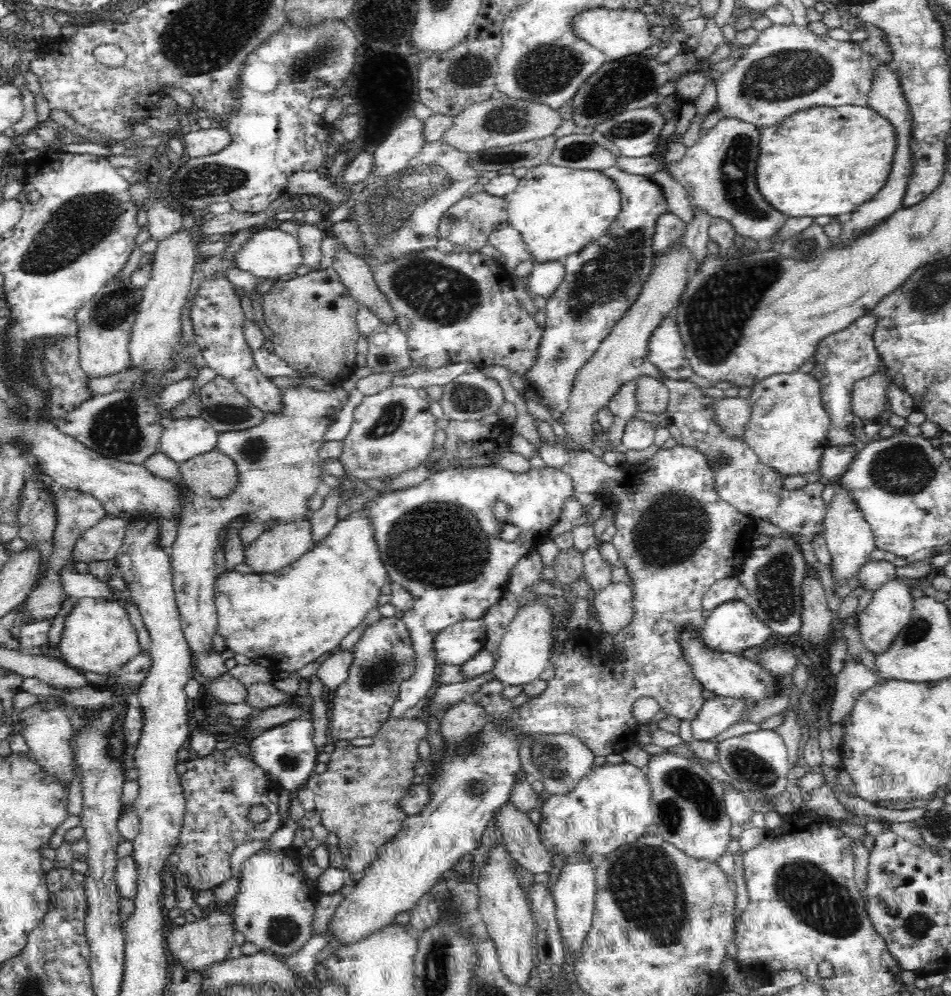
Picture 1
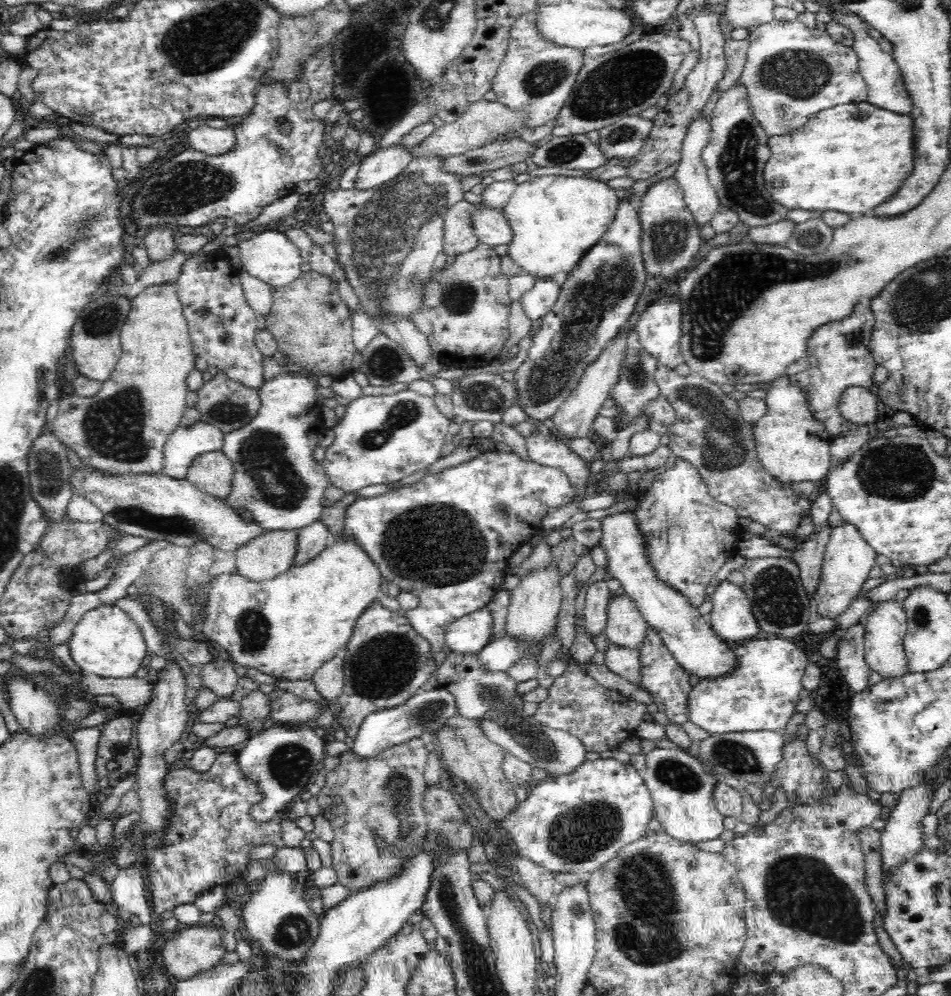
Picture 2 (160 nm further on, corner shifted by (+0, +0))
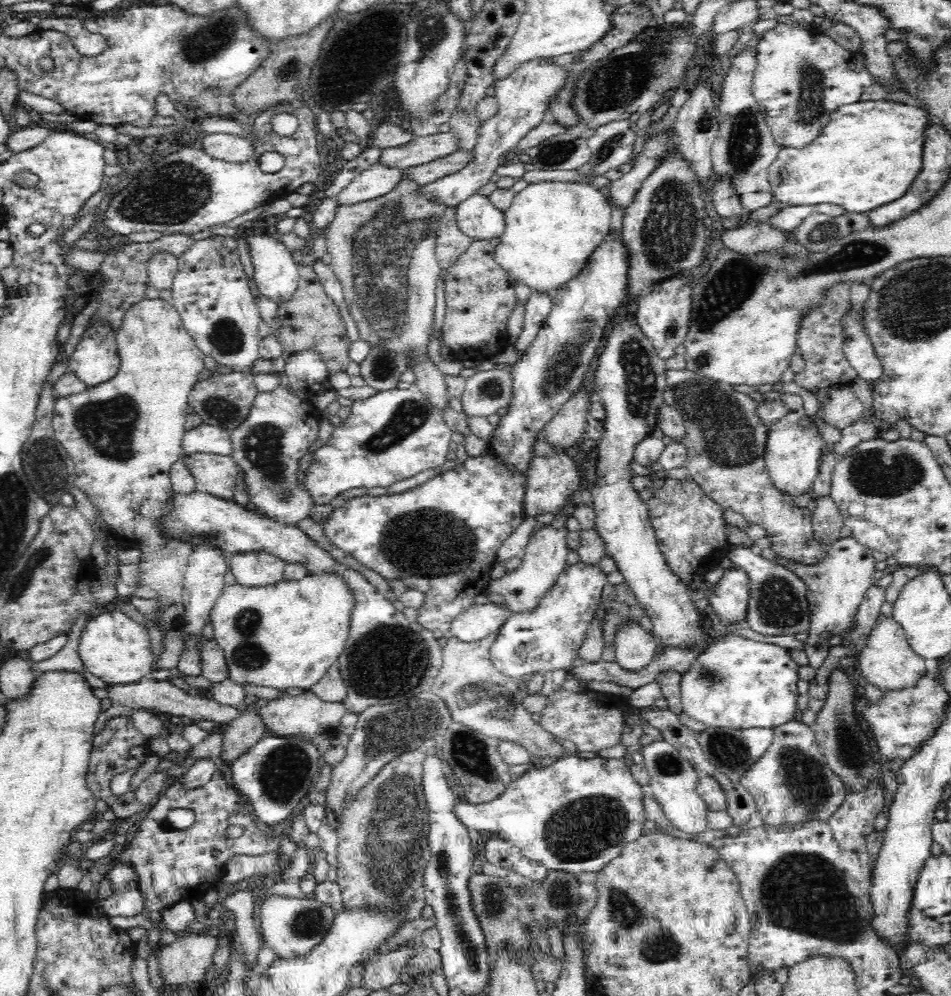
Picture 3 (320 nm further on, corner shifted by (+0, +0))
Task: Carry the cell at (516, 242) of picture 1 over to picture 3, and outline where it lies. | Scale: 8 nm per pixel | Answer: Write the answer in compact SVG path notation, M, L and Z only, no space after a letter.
M473 194L464 202L461 202L456 206L456 219L458 219L458 225L462 232L470 238L477 240L494 240L494 238L500 238L506 230L506 219L504 211L498 210L490 201L487 196L480 194Z

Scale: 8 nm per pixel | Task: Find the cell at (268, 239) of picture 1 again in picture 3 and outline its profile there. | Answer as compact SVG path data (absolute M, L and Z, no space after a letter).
M242 234L248 242L247 250L254 266L254 282L257 284L259 292L270 298L273 302L288 300L297 289L300 282L300 266L296 264L292 251L285 244L276 239L275 235L262 234Z

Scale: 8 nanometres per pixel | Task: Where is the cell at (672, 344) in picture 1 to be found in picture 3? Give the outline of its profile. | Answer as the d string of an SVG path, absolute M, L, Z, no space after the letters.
M679 274L679 278L661 281L653 288L645 291L639 298L635 313L635 325L653 344L662 360L674 358L677 346L683 344L689 329L692 298L692 279Z

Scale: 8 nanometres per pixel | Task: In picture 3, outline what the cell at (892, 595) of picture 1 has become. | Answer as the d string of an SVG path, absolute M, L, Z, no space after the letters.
M892 616L878 618L867 646L859 656L859 670L866 682L883 690L896 690L903 686L913 685L925 672L924 660L913 653L905 636L904 628Z

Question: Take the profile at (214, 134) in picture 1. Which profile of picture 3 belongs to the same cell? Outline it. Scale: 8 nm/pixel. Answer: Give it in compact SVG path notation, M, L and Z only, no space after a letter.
M206 134L200 144L206 155L226 162L246 162L254 154L254 147L246 137L233 134Z

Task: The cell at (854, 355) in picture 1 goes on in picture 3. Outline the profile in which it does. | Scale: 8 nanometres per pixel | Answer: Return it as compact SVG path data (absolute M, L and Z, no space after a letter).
M837 284L829 298L824 300L820 310L810 312L808 316L804 316L800 322L800 330L798 330L798 353L801 354L805 360L805 368L802 372L796 373L793 378L793 384L808 390L818 406L816 416L820 420L824 420L824 402L830 396L832 388L850 385L855 380L858 380L859 374L856 369L852 367L850 361L846 358L844 353L844 326L842 320L848 312L852 312L851 288L848 284Z

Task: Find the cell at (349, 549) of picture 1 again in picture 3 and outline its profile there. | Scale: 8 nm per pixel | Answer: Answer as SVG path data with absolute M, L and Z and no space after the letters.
M337 572L309 574L302 579L282 579L268 586L225 584L210 613L214 640L225 652L230 679L241 686L254 684L280 690L302 688L306 692L337 663L344 650L356 597L345 576Z

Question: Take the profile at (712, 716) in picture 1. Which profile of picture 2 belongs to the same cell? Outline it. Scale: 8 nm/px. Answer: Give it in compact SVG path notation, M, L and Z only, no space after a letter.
M762 636L748 642L733 644L732 649L738 657L740 668L724 678L700 678L692 688L689 701L689 720L710 734L726 734L728 732L744 733L759 730L778 731L784 728L789 719L796 713L794 709L800 700L799 691L806 665L810 662L807 654L793 642L775 636Z

